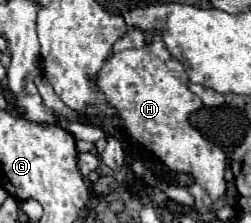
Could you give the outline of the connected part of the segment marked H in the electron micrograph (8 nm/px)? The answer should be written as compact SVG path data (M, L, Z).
M155 33L153 39L143 45L143 49L113 53L97 79L97 85L105 93L107 101L119 111L129 137L153 151L171 171L193 175L195 181L209 193L209 197L217 201L227 187L227 155L221 147L207 141L195 127L189 125L189 113L197 111L203 103L195 93L189 91L187 83L189 77L185 67L171 57L159 33Z

